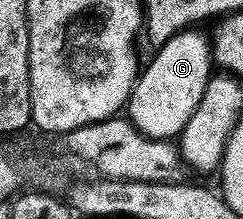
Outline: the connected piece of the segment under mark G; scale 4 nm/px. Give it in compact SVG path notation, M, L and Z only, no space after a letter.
M198 30L177 32L168 42L164 42L164 46L153 53L154 57L151 58L150 65L147 68L145 65L141 69L138 79L134 81L134 89L131 90L128 101L128 119L153 140L170 140L184 130L188 118L192 118L192 114L204 94L206 83L211 78L211 41L208 39L207 33L205 36L202 32L194 31Z

